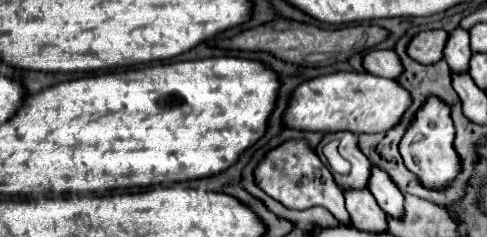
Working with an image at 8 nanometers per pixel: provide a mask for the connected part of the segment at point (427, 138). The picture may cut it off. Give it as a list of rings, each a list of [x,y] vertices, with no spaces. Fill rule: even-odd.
[[[430,98],[428,104],[416,114],[412,126],[406,130],[400,142],[400,154],[404,158],[406,168],[412,174],[416,174],[418,182],[426,190],[436,190],[436,192],[446,190],[448,184],[456,180],[456,176],[462,172],[462,162],[454,148],[454,138],[456,138],[456,132],[454,132],[448,106],[444,106],[444,102],[440,102],[438,98]],[[426,118],[430,118],[430,124],[424,122]]]

